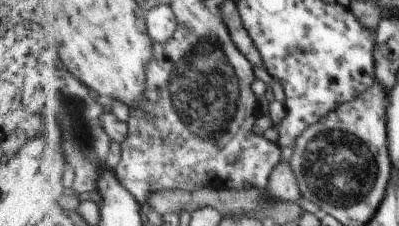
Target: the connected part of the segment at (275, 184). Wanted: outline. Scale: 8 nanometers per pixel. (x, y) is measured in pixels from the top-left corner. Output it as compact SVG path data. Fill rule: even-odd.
M281 161L269 179L269 185L264 190L267 195L278 202L296 202L300 200L301 187L291 162Z

